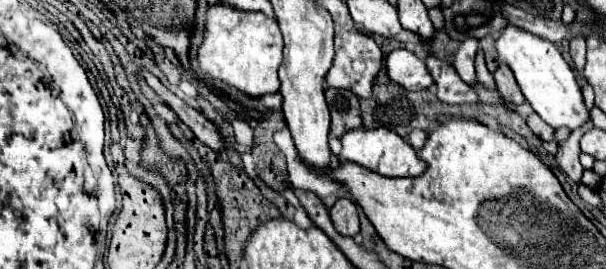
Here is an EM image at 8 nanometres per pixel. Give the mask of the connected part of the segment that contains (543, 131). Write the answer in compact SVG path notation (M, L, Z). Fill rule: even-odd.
M531 113L531 115L527 117L527 125L529 125L529 129L531 129L539 139L543 139L543 141L555 141L555 129L551 129L545 121L541 121L541 119L537 117L537 113Z

